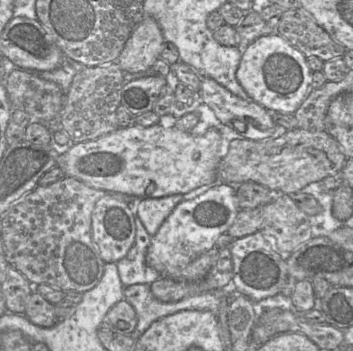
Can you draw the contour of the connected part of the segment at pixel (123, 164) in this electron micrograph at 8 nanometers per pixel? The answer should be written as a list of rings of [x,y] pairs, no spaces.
[[[157,123],[148,127],[119,127],[95,140],[70,144],[68,149],[57,157],[57,166],[66,176],[76,178],[95,189],[118,192],[131,197],[161,198],[186,194],[204,185],[215,185],[218,164],[223,156],[224,140],[216,128],[209,128],[203,135],[192,135],[176,127],[165,128]]]

